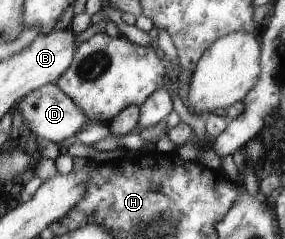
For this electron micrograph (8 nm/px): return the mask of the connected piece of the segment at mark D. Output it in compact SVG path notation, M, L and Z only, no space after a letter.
M51 83L27 93L16 106L20 108L19 111L21 111L21 117L27 131L35 133L38 138L56 144L67 139L67 137L74 136L83 125L101 124L101 119L85 117L85 113L63 91Z

